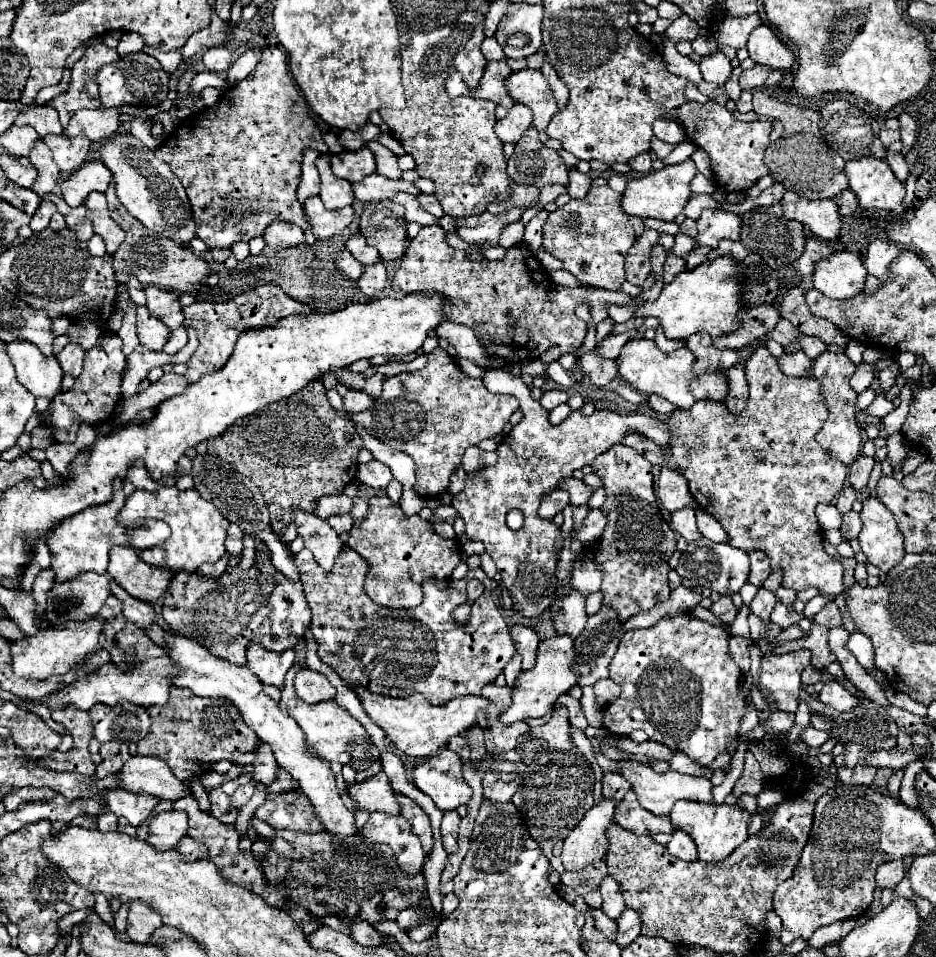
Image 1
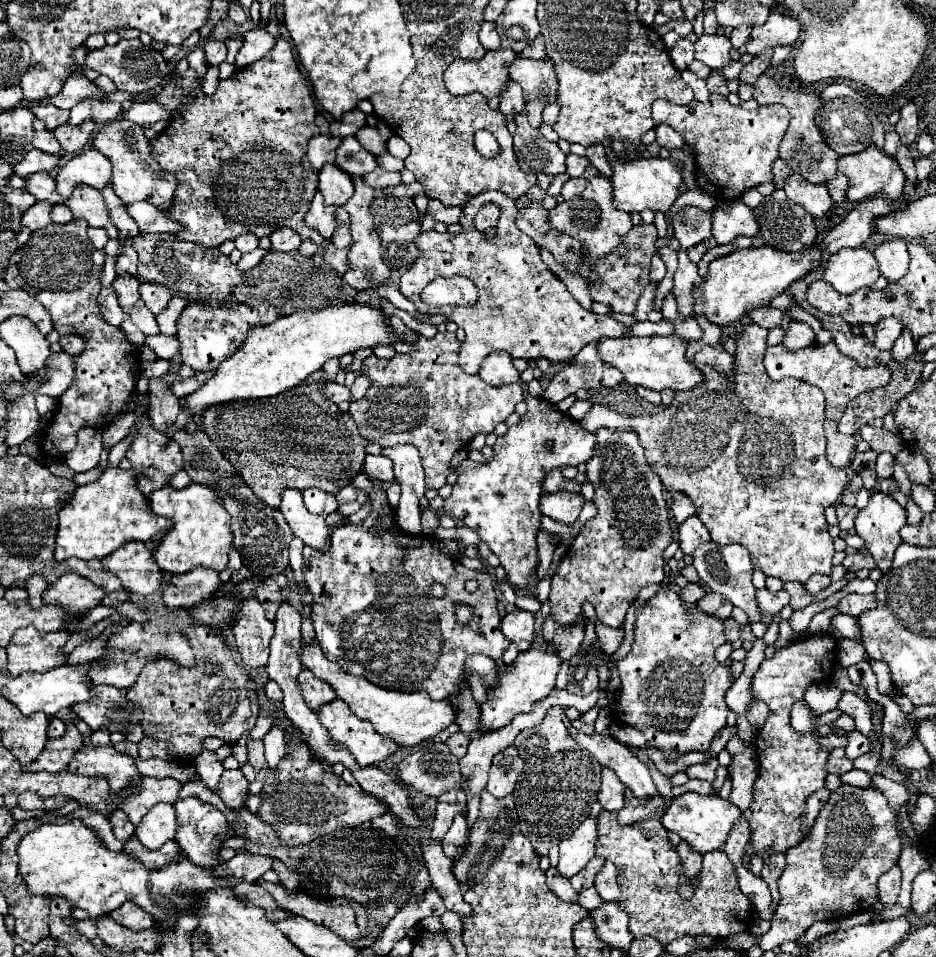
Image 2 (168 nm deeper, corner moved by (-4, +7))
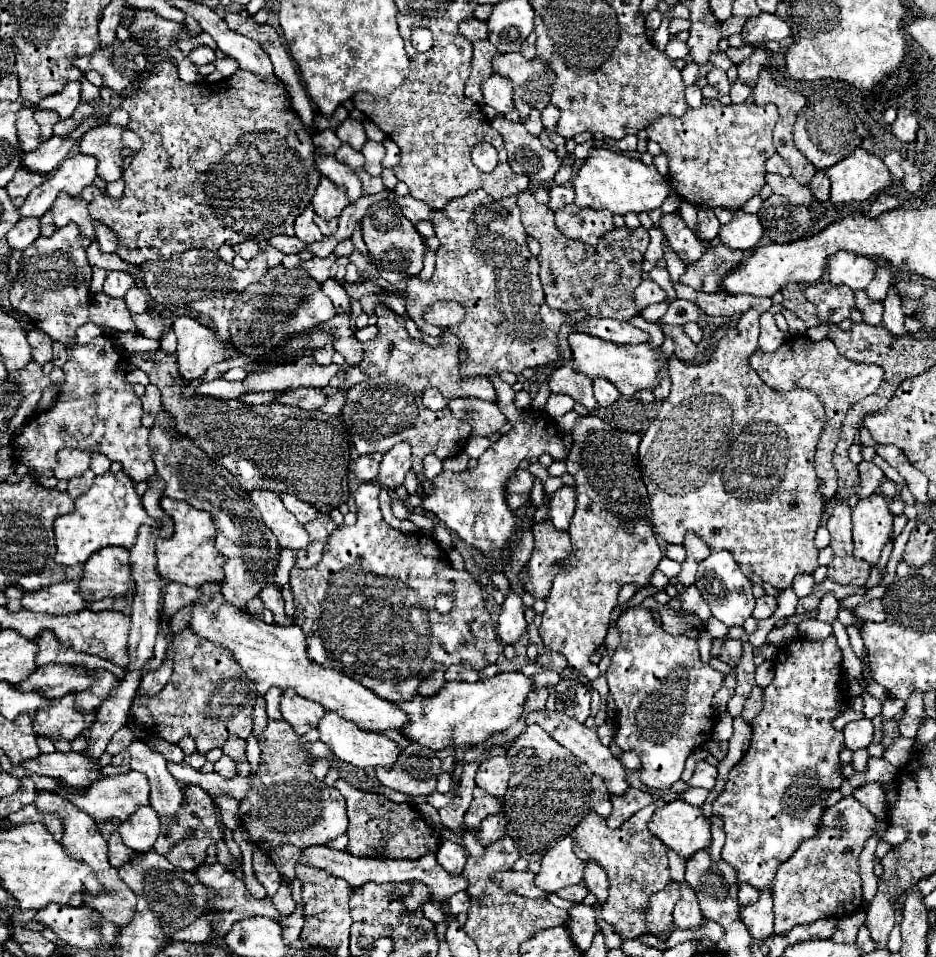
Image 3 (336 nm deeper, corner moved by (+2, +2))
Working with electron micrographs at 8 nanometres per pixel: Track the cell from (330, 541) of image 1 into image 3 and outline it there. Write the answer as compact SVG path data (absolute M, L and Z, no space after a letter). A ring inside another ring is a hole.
M252 491L252 501L262 511L264 523L274 531L278 543L286 549L306 549L310 545L310 535L306 527L298 523L298 519L286 511L282 499L272 491Z

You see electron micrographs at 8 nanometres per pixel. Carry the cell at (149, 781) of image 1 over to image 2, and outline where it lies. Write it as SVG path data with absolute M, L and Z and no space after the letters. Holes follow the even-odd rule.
M82 746L72 762L66 766L72 774L82 776L104 776L110 782L110 790L118 792L128 786L128 780L138 774L134 758L116 752L112 746Z

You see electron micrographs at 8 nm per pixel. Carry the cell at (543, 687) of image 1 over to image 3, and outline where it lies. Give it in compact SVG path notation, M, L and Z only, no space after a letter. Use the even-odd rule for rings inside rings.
M520 671L498 673L476 683L446 683L442 691L434 697L414 697L414 701L396 703L402 711L410 715L410 727L402 731L410 741L416 741L434 751L450 747L474 747L492 735L510 727L520 715L528 699L528 693L534 689L534 679L526 677Z

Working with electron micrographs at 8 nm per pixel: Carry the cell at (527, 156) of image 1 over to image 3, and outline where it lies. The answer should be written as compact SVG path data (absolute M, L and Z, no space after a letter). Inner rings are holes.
M496 117L490 125L504 137L508 163L516 173L526 175L532 183L554 179L556 171L560 169L556 153L546 149L538 137L530 135L520 121Z

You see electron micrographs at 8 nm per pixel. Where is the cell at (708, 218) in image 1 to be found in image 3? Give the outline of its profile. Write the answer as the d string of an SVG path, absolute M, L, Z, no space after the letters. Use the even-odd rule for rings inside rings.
M742 209L732 213L732 221L726 225L720 225L720 241L730 249L754 249L758 241L762 239L762 225L756 215L750 215Z

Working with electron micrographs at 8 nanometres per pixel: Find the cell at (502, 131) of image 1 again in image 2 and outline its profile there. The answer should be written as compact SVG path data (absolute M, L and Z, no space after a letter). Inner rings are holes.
M508 80L506 86L504 86L504 90L500 92L500 112L506 118L524 112L524 96L522 96L522 90L512 80Z

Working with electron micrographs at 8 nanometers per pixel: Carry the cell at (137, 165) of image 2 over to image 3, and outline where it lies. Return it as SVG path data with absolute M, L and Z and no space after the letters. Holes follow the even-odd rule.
M106 123L106 125L92 127L80 139L80 153L98 159L98 175L106 183L114 183L122 179L122 163L124 163L122 133L124 127Z

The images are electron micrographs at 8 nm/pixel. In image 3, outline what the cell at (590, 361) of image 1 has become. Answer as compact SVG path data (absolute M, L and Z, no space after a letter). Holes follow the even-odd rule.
M598 377L598 379L594 379L594 397L596 397L598 405L610 407L610 405L620 397L620 393L618 393L618 389L614 387L614 383L610 383L608 379Z

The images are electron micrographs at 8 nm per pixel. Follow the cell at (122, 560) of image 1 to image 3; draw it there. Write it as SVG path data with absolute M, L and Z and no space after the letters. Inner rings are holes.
M106 547L84 565L80 591L88 603L104 597L126 597L134 587L130 553L124 547Z

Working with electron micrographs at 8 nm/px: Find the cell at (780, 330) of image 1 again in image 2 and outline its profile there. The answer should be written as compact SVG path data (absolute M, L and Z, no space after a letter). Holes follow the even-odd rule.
M762 306L762 308L750 310L748 316L752 318L752 322L756 322L756 324L760 324L764 328L774 328L774 326L780 326L782 310L776 310L772 306Z

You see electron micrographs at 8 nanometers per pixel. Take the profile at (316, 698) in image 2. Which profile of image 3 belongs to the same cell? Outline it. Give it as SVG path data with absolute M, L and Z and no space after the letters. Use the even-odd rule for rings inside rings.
M286 689L282 693L280 711L282 711L282 717L292 725L292 729L298 735L304 735L304 733L316 729L318 721L326 713L326 709L320 703L310 701L310 699L302 699L294 689Z

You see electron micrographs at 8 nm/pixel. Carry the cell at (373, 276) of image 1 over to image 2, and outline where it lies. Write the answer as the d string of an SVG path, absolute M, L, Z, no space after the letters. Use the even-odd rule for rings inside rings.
M350 176L354 182L354 196L350 198L350 202L344 206L344 210L348 210L350 214L350 234L352 234L352 246L348 252L348 260L352 262L352 270L348 270L344 274L344 280L348 286L356 288L356 290L366 290L372 284L384 284L390 278L390 268L382 262L380 256L380 236L376 232L374 220L370 218L370 202L374 200L374 190L370 186L364 186L364 180L360 176Z

